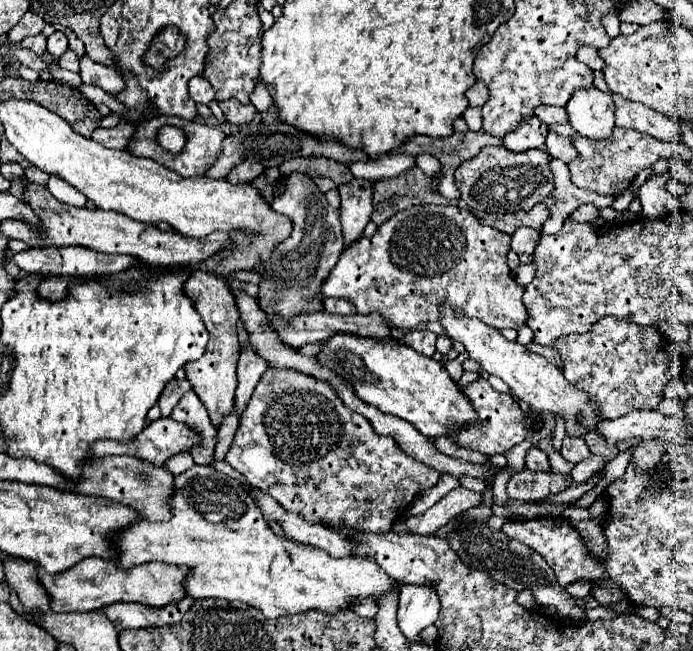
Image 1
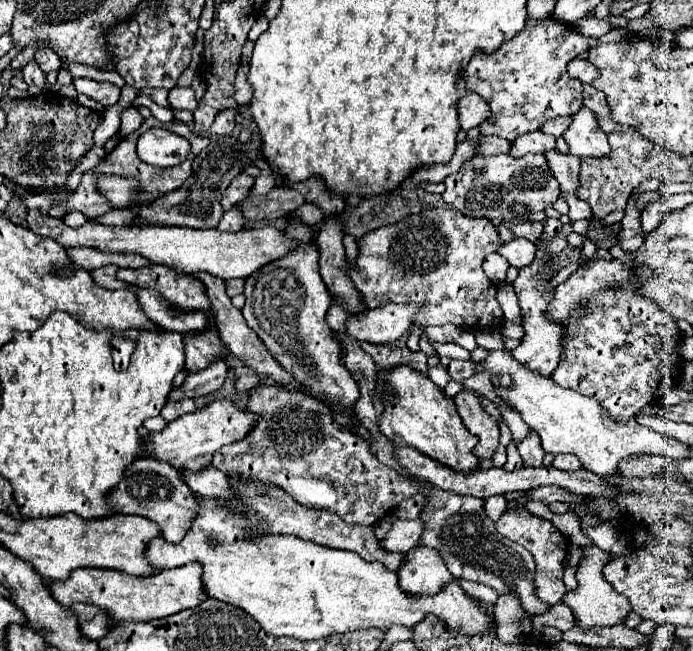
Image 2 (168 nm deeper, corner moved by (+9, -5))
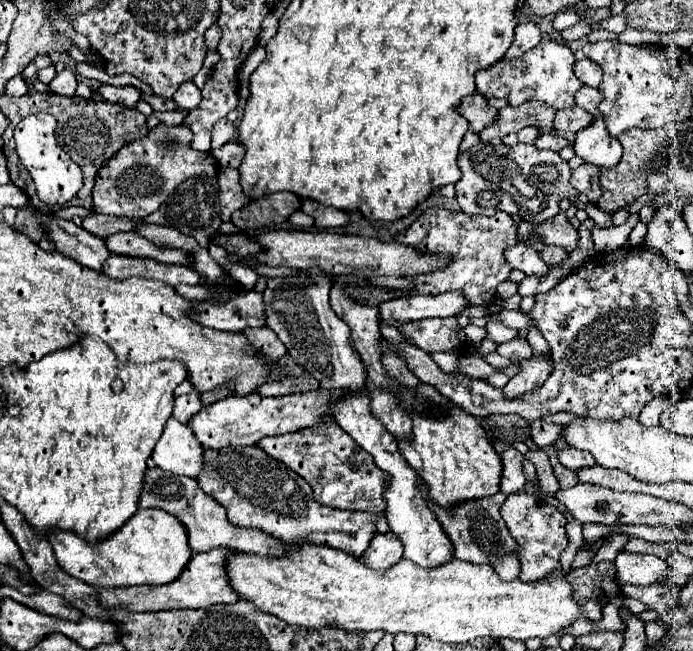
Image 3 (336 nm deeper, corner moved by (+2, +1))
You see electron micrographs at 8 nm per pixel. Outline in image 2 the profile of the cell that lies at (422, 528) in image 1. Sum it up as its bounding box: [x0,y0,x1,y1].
[380,520,422,552]

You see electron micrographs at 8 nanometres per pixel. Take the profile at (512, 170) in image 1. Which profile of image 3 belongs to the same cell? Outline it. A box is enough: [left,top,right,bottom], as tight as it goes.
[455,144,577,222]

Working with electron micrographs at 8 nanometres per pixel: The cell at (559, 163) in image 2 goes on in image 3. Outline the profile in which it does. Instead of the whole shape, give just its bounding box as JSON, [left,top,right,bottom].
[571,164,601,202]

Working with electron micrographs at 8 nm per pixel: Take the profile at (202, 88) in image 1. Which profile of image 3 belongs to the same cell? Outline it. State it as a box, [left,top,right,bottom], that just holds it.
[173,82,201,110]

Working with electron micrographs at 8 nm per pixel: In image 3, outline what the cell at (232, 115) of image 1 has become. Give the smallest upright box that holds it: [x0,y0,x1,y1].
[211,118,235,150]

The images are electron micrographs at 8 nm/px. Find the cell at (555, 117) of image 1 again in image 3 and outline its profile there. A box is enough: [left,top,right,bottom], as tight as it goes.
[555,108,593,136]

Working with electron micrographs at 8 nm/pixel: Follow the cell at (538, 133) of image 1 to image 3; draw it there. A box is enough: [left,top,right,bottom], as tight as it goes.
[533,134,567,152]

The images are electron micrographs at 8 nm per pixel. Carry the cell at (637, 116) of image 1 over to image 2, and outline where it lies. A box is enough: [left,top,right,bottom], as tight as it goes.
[582,84,624,134]

